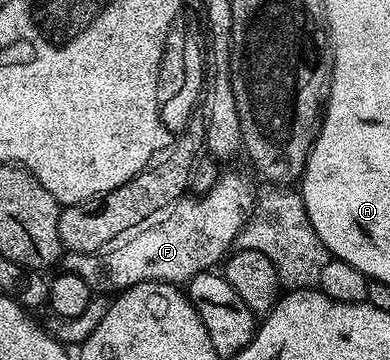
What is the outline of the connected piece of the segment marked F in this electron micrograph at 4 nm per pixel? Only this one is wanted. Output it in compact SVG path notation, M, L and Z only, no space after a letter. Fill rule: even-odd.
M224 171L209 191L184 195L183 199L167 209L162 218L104 248L102 252L67 252L62 257L62 267L85 278L95 294L118 294L141 282L182 285L197 274L212 271L232 251L237 234L246 226L247 217L255 207L256 199L257 192L256 189L251 189L249 177L242 176L239 172Z

